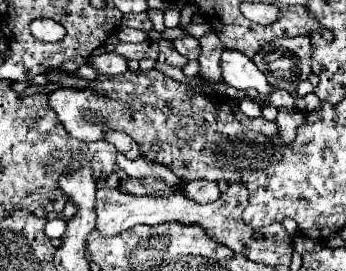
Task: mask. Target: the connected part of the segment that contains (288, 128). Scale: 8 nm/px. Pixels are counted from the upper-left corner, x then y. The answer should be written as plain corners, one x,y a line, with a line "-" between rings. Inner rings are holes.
278,109
278,117
276,117
276,125
278,125
278,133
272,137
272,143
276,145
288,145
292,143
292,139
296,137
296,129
300,127
300,123
304,123
306,113
298,111
298,109

